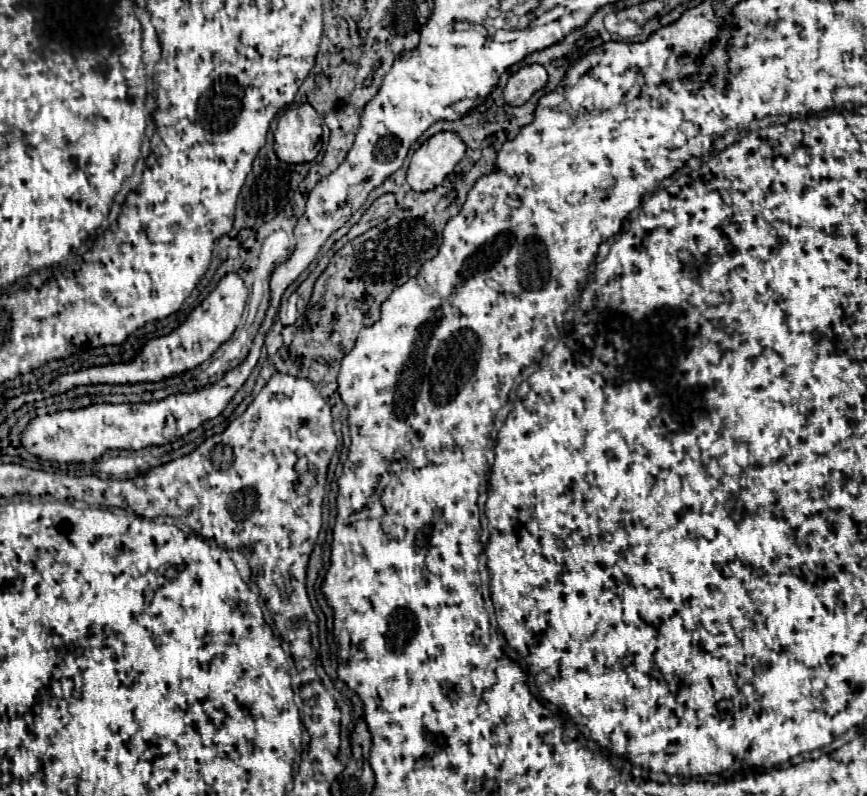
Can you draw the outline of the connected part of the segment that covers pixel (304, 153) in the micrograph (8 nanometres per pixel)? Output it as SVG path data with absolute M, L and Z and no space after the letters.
M300 104L288 108L274 132L274 150L282 162L288 164L302 164L312 162L320 148L322 136L322 118L310 104Z

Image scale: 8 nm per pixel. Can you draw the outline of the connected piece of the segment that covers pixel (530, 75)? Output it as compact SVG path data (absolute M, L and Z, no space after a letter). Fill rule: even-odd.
M532 64L532 66L524 66L520 68L514 76L510 76L504 94L506 94L506 102L510 106L522 106L524 102L528 102L532 98L532 94L536 90L542 90L548 82L548 74L542 66Z

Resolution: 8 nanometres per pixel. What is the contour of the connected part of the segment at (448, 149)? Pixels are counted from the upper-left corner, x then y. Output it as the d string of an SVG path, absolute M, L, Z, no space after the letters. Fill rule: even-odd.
M454 132L428 138L412 156L406 180L414 192L434 190L462 160L466 146Z

